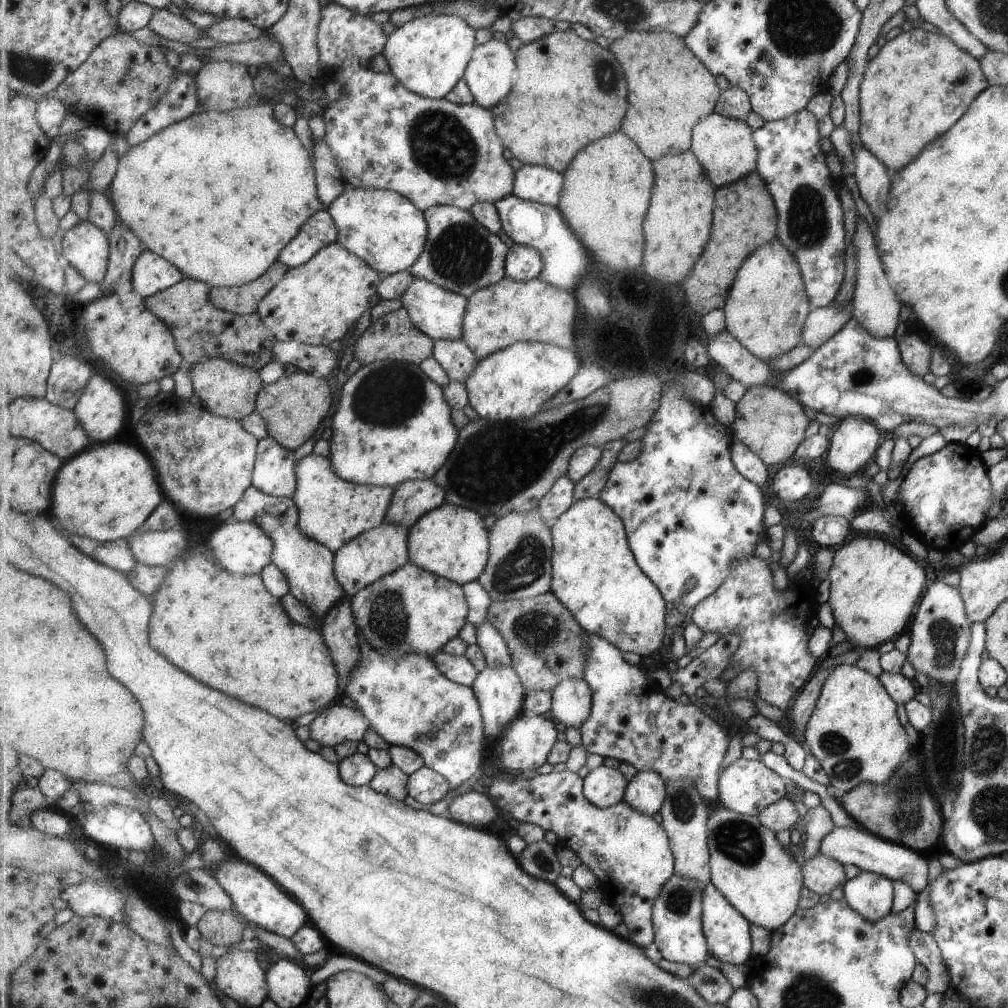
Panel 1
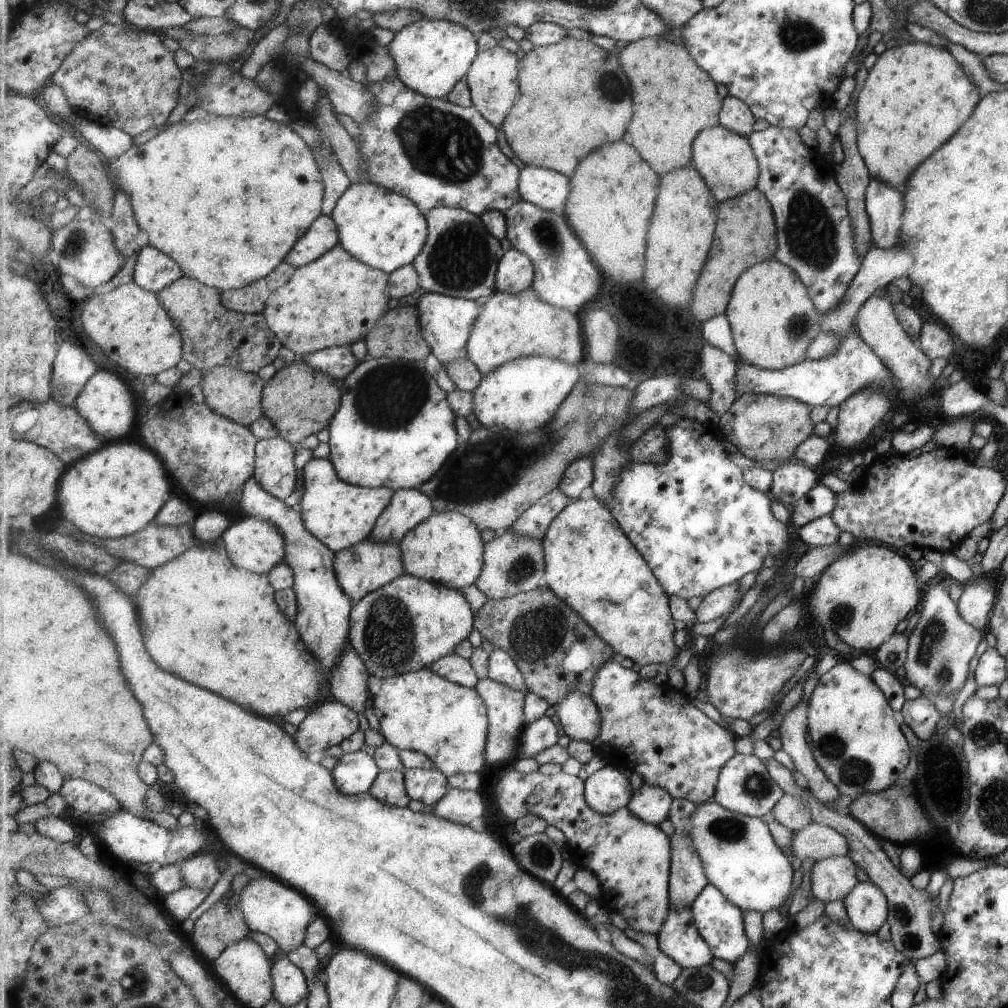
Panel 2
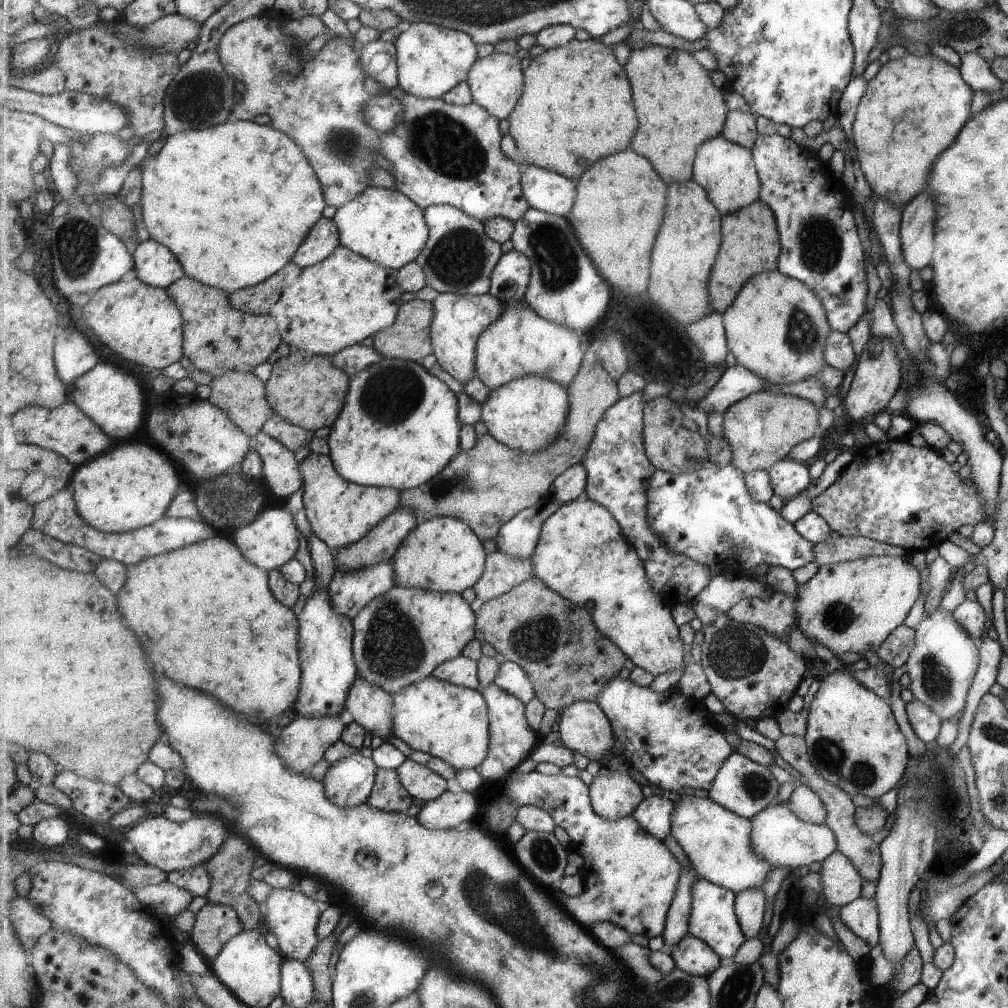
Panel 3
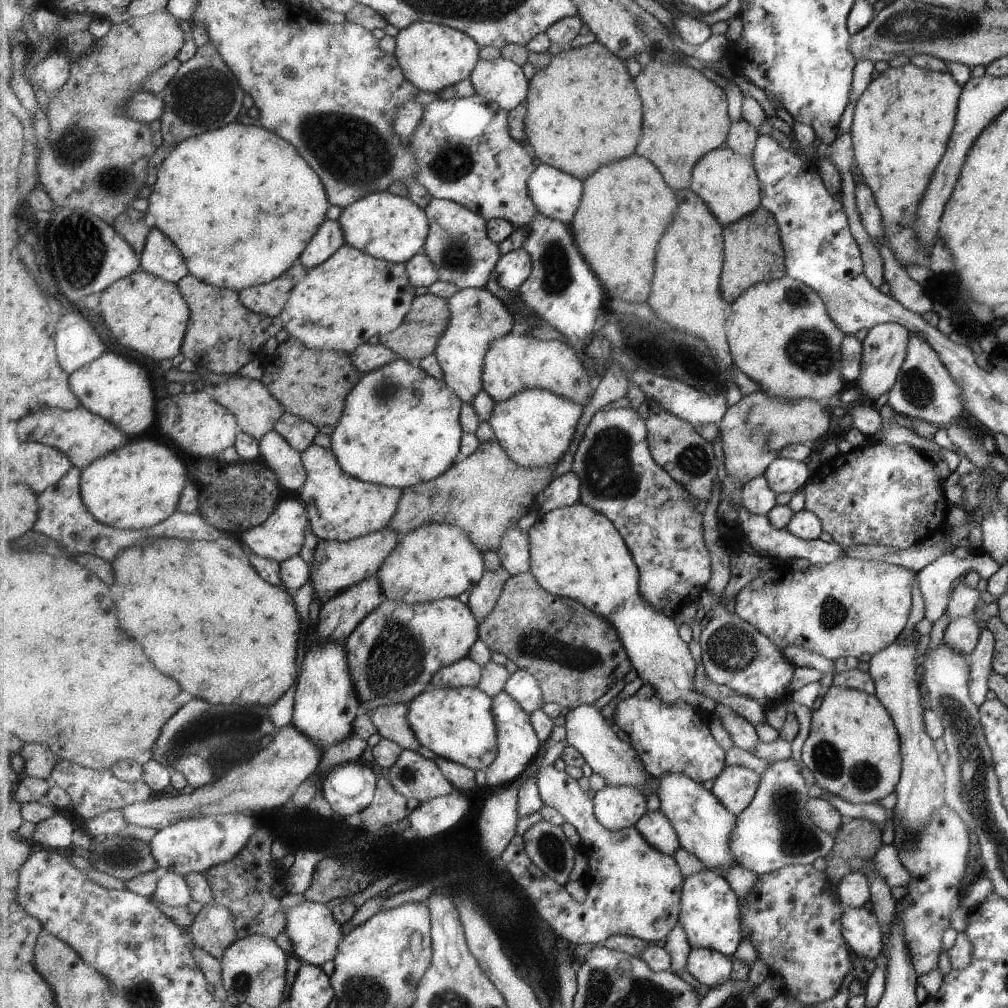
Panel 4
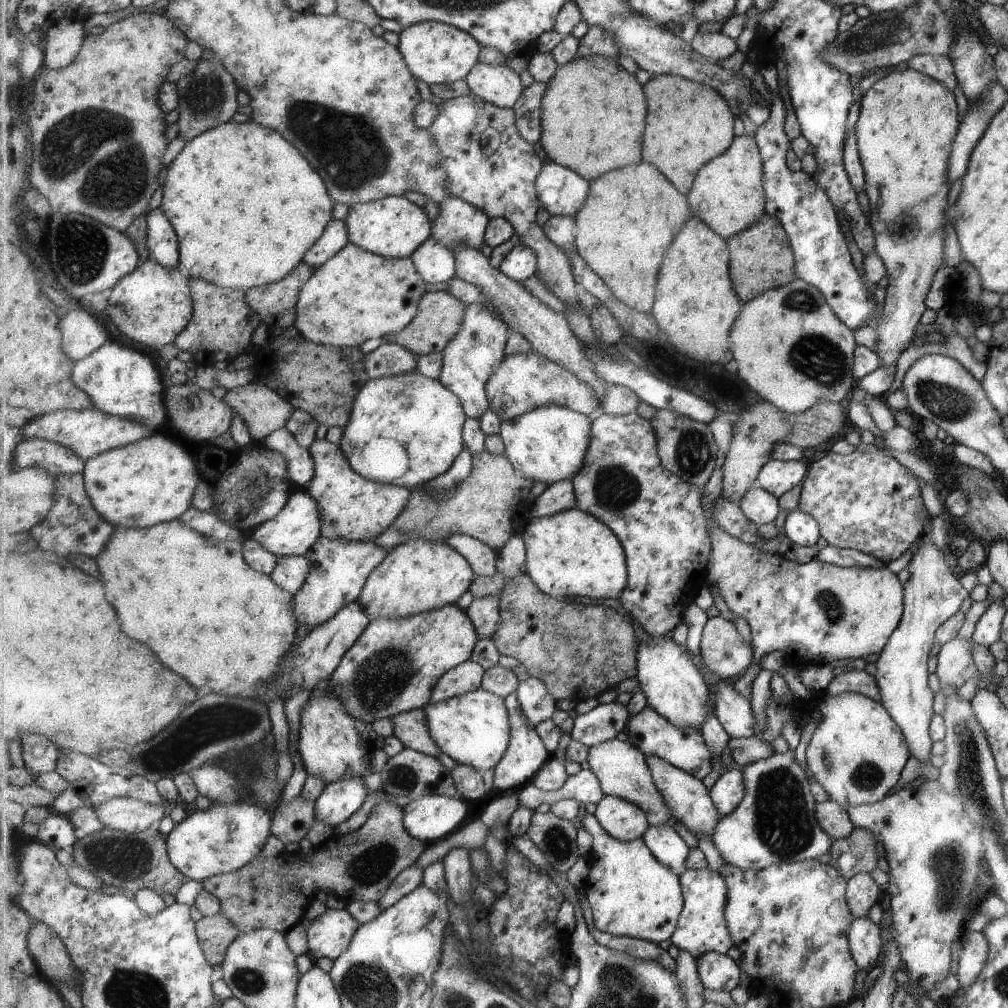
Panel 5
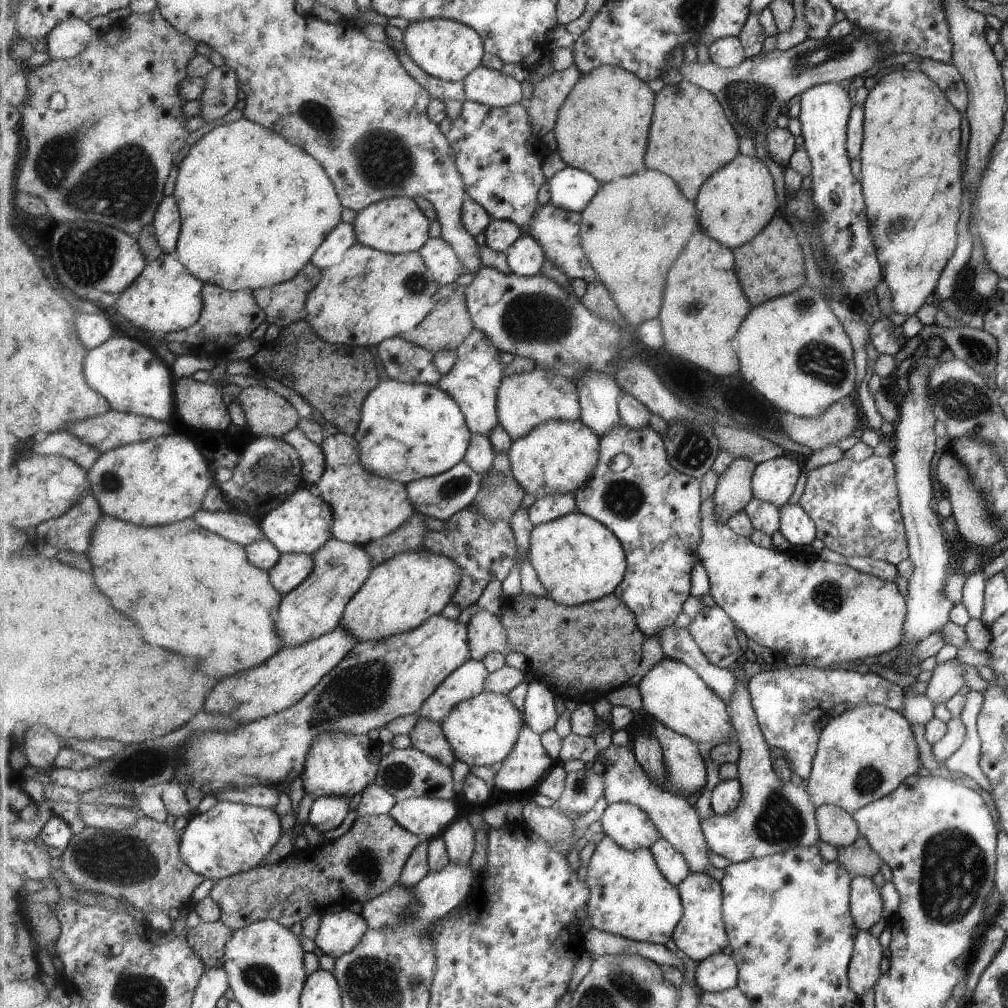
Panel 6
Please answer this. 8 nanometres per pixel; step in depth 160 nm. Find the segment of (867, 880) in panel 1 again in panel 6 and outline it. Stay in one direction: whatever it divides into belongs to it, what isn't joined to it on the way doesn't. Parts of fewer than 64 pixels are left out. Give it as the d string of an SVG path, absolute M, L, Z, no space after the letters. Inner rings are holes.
M858 930L854 939L853 955L850 957L848 977L849 988L861 997L874 987L879 979L879 962L881 962L879 941L869 932Z

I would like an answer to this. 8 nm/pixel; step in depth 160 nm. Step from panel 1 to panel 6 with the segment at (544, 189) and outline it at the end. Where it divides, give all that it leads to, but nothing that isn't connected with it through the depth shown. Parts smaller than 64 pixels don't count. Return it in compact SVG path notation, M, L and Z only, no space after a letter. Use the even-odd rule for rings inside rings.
M565 167L549 180L550 202L557 208L583 213L602 183L585 170Z

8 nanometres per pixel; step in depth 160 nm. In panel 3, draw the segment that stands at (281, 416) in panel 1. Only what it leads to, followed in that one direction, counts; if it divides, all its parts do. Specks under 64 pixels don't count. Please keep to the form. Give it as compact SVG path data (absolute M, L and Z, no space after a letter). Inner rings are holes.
M297 348L274 362L271 378L266 382L266 397L274 411L289 422L307 429L331 428L339 418L350 390L348 372L333 364L329 355L315 355Z

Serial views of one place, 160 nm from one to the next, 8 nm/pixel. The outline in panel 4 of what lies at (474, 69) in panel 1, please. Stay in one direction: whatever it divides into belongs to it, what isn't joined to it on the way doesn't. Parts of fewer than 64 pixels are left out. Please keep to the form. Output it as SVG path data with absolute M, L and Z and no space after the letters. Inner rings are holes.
M498 58L497 60L480 59L470 79L476 86L477 93L500 104L501 108L507 109L509 112L525 101L530 91L530 80L525 78L523 68L505 58Z

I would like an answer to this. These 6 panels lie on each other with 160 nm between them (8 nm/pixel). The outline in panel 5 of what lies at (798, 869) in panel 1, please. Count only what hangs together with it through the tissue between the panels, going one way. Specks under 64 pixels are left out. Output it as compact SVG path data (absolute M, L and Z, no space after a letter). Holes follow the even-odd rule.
M646 755L646 759L655 782L658 784L659 790L670 809L674 812L675 818L681 821L698 840L703 835L713 836L718 822L722 820L722 816L713 800L710 789L703 784L699 777L677 768L664 758Z

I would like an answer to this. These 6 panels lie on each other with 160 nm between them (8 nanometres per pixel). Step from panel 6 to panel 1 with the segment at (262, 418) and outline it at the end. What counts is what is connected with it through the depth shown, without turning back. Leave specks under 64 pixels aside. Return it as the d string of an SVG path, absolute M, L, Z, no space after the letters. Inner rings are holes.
M219 357L199 360L192 365L191 382L204 408L216 415L240 421L257 410L258 396L265 385L260 371Z

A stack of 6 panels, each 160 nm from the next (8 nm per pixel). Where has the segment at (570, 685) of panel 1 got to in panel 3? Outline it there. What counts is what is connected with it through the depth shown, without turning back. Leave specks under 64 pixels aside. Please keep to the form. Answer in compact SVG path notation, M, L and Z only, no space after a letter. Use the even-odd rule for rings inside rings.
M579 701L563 710L560 715L559 731L565 746L586 756L591 761L596 761L600 766L605 766L599 761L609 756L609 752L615 746L615 731L610 718L595 701Z

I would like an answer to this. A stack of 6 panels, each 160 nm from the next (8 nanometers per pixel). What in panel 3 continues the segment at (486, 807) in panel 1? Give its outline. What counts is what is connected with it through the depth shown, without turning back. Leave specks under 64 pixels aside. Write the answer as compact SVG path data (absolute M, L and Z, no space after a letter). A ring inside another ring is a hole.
M445 791L438 799L423 803L417 817L428 829L457 829L468 825L477 808L475 793Z

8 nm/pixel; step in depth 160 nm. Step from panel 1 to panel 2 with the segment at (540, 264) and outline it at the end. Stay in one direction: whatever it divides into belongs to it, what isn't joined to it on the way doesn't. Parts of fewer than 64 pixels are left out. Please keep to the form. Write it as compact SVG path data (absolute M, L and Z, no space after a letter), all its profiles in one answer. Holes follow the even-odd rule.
M512 249L499 264L497 272L497 291L507 294L519 294L532 287L535 282L535 264L533 260L519 250Z

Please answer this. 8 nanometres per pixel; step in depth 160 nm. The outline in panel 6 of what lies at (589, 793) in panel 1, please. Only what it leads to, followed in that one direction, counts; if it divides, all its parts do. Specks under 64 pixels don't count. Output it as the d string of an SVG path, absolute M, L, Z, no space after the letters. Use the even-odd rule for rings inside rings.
M624 801L610 803L600 823L606 835L633 852L641 848L651 849L662 836L645 810Z

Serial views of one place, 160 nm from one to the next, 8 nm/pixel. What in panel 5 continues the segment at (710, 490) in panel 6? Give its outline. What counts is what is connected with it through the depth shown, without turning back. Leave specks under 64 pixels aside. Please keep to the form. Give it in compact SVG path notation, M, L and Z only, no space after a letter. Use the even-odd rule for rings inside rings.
M764 400L755 407L741 412L738 422L732 424L733 436L727 454L724 455L721 450L717 454L715 469L722 469L724 474L723 497L742 500L755 486L759 473L772 459L773 449L778 443L789 442L803 450L815 448L821 442L829 440L843 426L843 420L845 420L845 414L841 403L831 401L817 402L802 413L795 414L785 412Z

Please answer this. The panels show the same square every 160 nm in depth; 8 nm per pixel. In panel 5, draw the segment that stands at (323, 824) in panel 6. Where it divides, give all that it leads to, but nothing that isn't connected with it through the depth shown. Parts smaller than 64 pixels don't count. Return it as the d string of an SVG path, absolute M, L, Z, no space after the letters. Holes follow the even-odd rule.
M350 777L328 784L315 800L316 818L336 829L363 806L369 793L363 777Z

